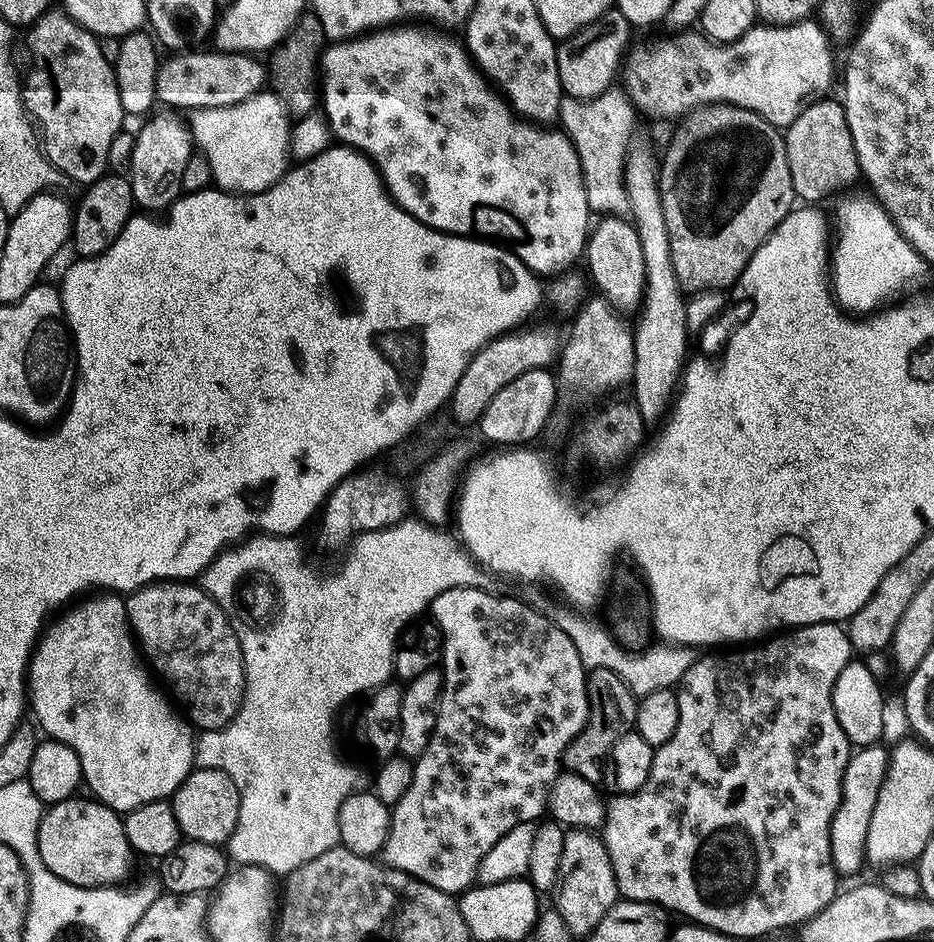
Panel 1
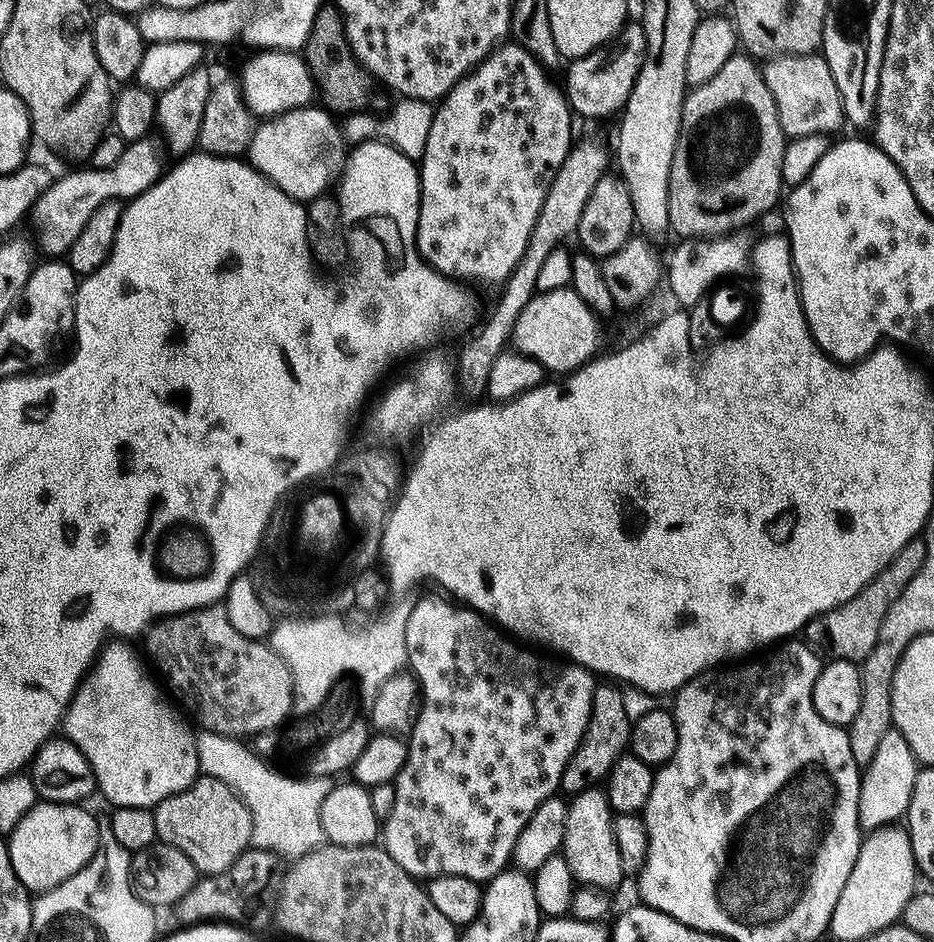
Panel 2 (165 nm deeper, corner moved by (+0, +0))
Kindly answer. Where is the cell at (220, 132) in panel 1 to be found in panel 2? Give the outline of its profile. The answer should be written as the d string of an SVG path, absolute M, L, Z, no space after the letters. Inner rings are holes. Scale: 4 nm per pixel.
M311 104L261 121L246 149L246 158L287 196L311 202L339 177L347 153L348 145L337 119L323 107Z

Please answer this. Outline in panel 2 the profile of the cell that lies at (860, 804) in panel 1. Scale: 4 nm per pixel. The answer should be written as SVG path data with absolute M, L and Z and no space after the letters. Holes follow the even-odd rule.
M893 726L882 737L874 758L870 758L870 762L862 768L858 822L865 833L895 825L907 817L917 771L918 761L910 750L910 742L906 742L906 738L902 738L900 731Z

